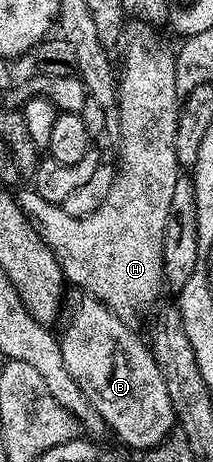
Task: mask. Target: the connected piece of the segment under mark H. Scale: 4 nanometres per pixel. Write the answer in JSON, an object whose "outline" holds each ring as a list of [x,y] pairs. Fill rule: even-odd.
{"outline":[[[137,22],[132,28],[128,33],[129,41],[128,36],[124,41],[125,61],[119,64],[117,86],[121,165],[116,165],[113,185],[103,206],[83,218],[71,218],[62,205],[47,202],[47,198],[43,198],[32,187],[22,187],[22,192],[16,193],[19,206],[30,216],[41,239],[55,254],[66,281],[73,283],[74,280],[82,288],[82,293],[94,296],[126,322],[133,322],[140,312],[147,311],[160,298],[163,289],[163,234],[167,230],[167,214],[171,210],[171,197],[175,194],[175,182],[179,175],[175,158],[175,130],[183,103],[175,82],[177,58],[174,45],[169,45],[157,33],[160,31],[150,24]]]}

